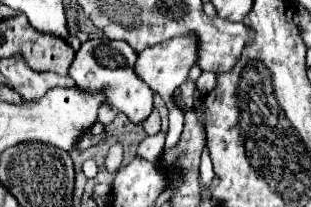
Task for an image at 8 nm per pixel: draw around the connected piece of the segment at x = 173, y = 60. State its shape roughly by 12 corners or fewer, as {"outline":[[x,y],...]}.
{"outline":[[174,37],[138,53],[136,75],[170,111],[166,149],[184,113],[172,93],[196,63],[196,39]]}

